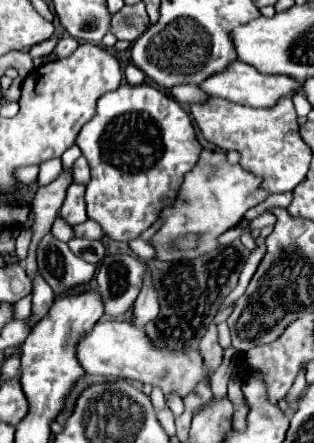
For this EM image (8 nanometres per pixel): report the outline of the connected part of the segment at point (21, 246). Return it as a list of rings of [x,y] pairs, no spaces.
[[[21,229],[16,239],[16,255],[21,261],[27,257],[31,239],[32,233],[28,229]]]

